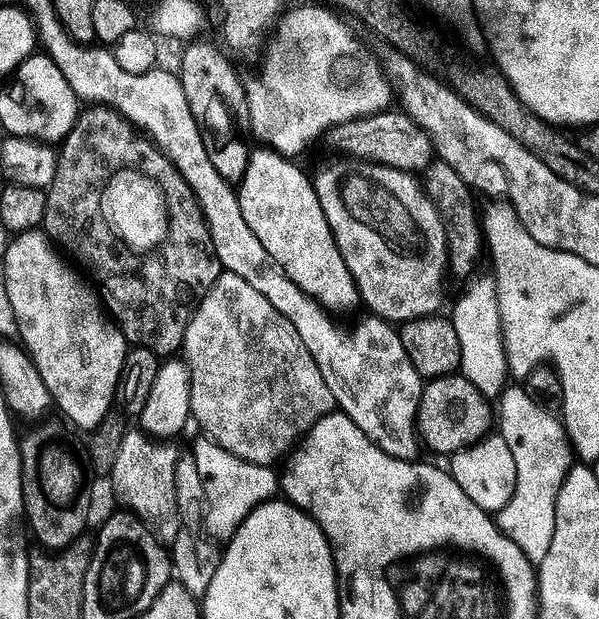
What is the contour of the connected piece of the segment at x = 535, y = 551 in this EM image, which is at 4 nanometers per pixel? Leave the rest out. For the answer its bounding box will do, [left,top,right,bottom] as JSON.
[495,384,574,564]

